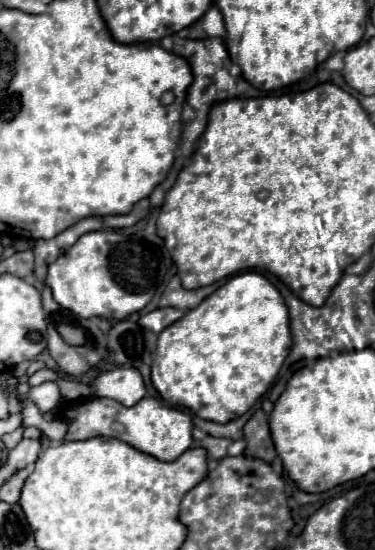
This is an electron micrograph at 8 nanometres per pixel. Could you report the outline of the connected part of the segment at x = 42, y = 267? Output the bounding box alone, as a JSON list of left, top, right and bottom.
[32,239,60,275]

